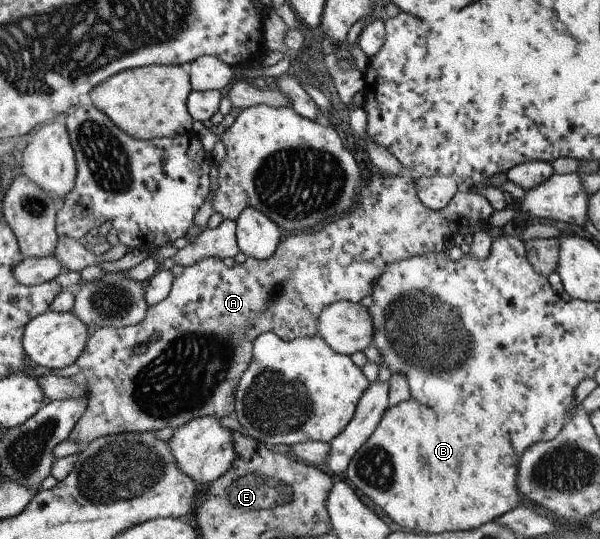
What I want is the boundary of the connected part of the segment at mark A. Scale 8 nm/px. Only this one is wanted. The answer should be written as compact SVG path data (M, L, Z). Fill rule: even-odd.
M378 173L366 174L364 184L357 190L353 208L349 209L346 213L341 213L328 223L325 222L316 232L297 231L296 233L284 234L279 239L277 248L275 248L273 254L269 255L269 258L259 260L247 257L243 263L237 263L233 267L228 268L223 264L221 259L205 257L190 267L183 267L180 276L172 279L172 285L170 286L167 296L152 307L148 306L143 320L140 320L137 324L129 325L128 327L118 329L103 327L89 332L84 349L74 360L74 363L79 366L79 377L85 381L90 396L85 412L73 425L67 439L78 442L81 446L85 446L93 439L107 435L142 433L147 431L153 433L155 430L161 428L176 429L178 426L184 425L189 419L197 417L220 419L223 418L223 416L229 416L229 414L234 411L235 387L243 371L249 364L250 358L252 357L252 342L257 336L261 333L270 332L275 333L275 336L278 336L282 341L290 341L294 338L312 337L317 332L317 321L320 317L320 312L326 306L337 301L359 303L361 298L371 296L372 282L383 274L387 265L409 257L421 256L427 253L440 253L445 250L444 245L450 235L463 228L463 226L477 226L486 223L493 212L493 207L485 200L485 197L477 192L473 192L473 190L469 192L457 191L443 208L434 211L427 208L424 204L421 204L421 201L417 198L412 178L400 176L392 177L389 175L381 176Z

